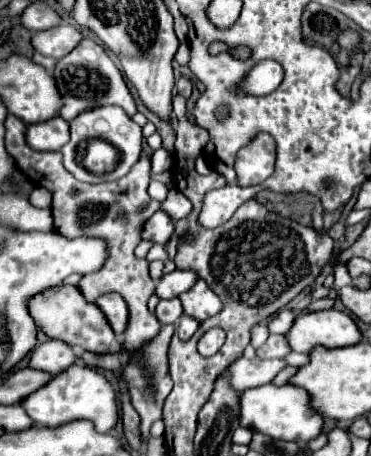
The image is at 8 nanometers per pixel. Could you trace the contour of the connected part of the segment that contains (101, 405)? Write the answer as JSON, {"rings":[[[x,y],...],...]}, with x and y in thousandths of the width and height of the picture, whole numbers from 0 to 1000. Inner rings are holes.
{"rings":[[[194,798],[183,811],[151,820],[129,842],[65,873],[54,890],[65,890],[70,908],[81,908],[97,934],[162,934],[226,917],[253,925],[259,947],[275,952],[307,939],[318,921],[318,868],[307,846],[270,816],[210,798]]]}

